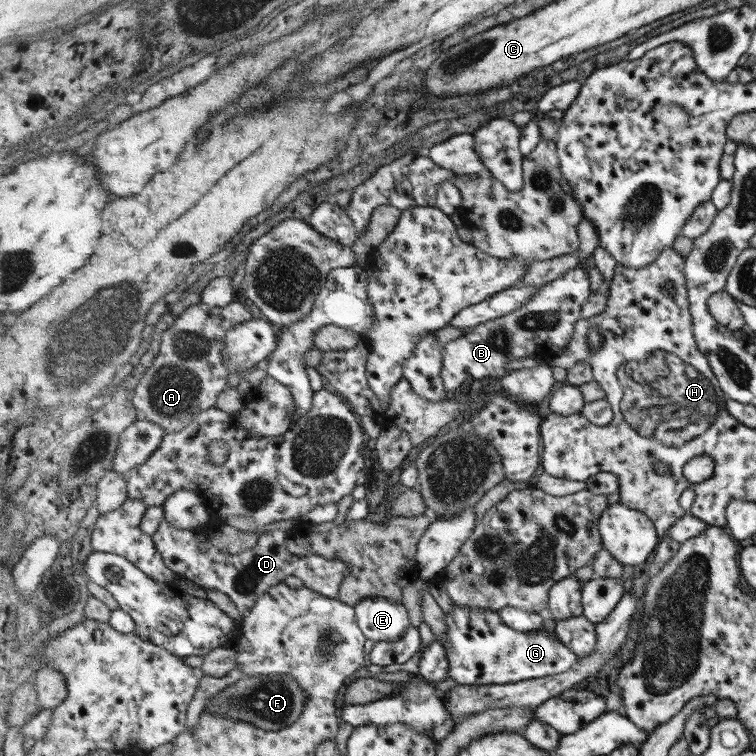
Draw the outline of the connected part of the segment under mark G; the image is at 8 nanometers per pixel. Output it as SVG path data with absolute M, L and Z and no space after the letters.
M453 601L452 611L446 614L448 626L444 647L449 659L449 677L460 685L491 685L518 683L524 680L538 679L547 676L557 676L557 674L567 673L571 668L575 668L583 658L575 654L556 635L556 632L549 633L542 628L537 632L519 632L511 628L503 619L499 612L482 608L465 608L463 605L455 604Z

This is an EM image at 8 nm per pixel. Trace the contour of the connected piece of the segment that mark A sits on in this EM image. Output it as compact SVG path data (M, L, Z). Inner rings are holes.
M240 298L224 307L199 302L180 311L173 324L163 332L160 351L137 386L134 404L142 418L159 424L166 434L171 434L183 431L189 424L193 424L201 412L216 407L219 396L228 389L229 384L229 371L226 365L222 364L222 348L225 347L226 332L236 324L253 319L250 308Z

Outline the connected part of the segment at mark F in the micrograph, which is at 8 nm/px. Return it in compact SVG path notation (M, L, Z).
M281 674L244 677L205 701L205 711L247 721L268 731L280 731L297 722L304 711L307 695L298 680Z

